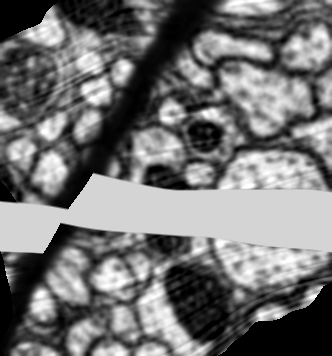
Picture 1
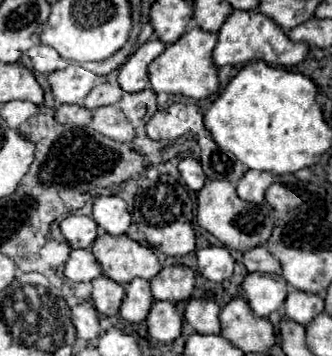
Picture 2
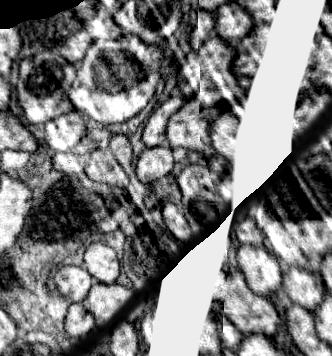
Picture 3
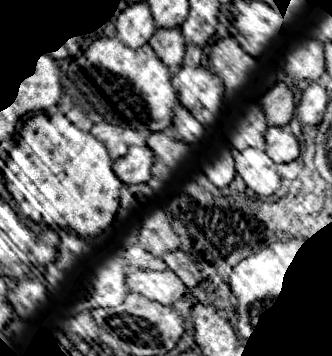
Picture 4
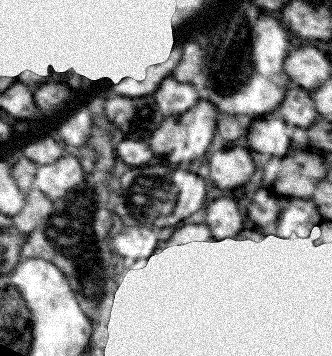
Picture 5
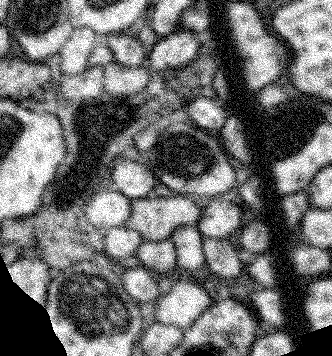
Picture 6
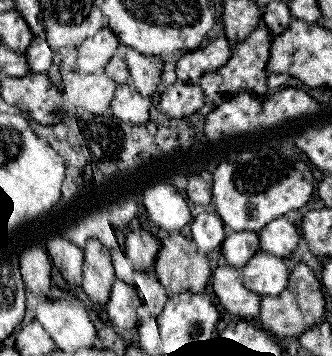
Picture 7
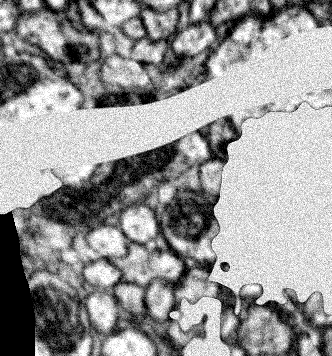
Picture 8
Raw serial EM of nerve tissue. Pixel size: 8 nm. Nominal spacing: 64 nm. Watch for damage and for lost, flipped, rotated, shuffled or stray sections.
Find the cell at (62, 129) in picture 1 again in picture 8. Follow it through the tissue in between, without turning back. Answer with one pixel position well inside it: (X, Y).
(102, 307)

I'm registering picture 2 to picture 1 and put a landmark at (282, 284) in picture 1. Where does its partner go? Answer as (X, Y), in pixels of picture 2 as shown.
(324, 137)

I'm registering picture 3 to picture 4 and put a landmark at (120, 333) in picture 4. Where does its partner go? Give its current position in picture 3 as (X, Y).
(50, 64)

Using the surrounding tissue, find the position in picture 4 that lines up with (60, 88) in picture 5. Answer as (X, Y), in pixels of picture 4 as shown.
(46, 268)

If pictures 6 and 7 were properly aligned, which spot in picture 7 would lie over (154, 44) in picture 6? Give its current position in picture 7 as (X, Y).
(166, 88)

